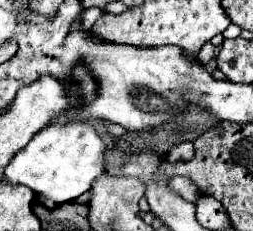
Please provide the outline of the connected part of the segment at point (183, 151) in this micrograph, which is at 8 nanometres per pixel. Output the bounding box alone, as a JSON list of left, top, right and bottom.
[167,142,193,160]

